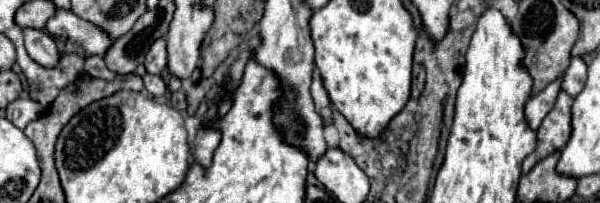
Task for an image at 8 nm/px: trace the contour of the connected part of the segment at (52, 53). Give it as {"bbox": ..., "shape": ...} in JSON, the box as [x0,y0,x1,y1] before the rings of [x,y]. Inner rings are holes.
{"bbox":[24,29,60,69],"shape":[[[24,29],[24,45],[26,45],[30,59],[36,61],[38,65],[42,65],[46,69],[52,69],[58,65],[60,51],[58,51],[54,39],[46,31]]]}

